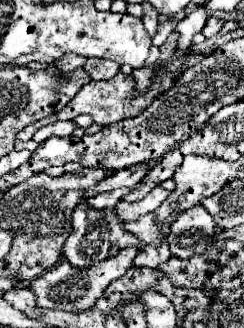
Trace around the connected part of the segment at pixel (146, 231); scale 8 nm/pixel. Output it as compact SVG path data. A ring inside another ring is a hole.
M150 212L146 216L140 216L136 222L124 222L124 228L130 230L132 234L136 234L142 244L150 244L150 246L160 246L164 242L164 238L166 238L160 232L158 224L156 224L154 212Z

